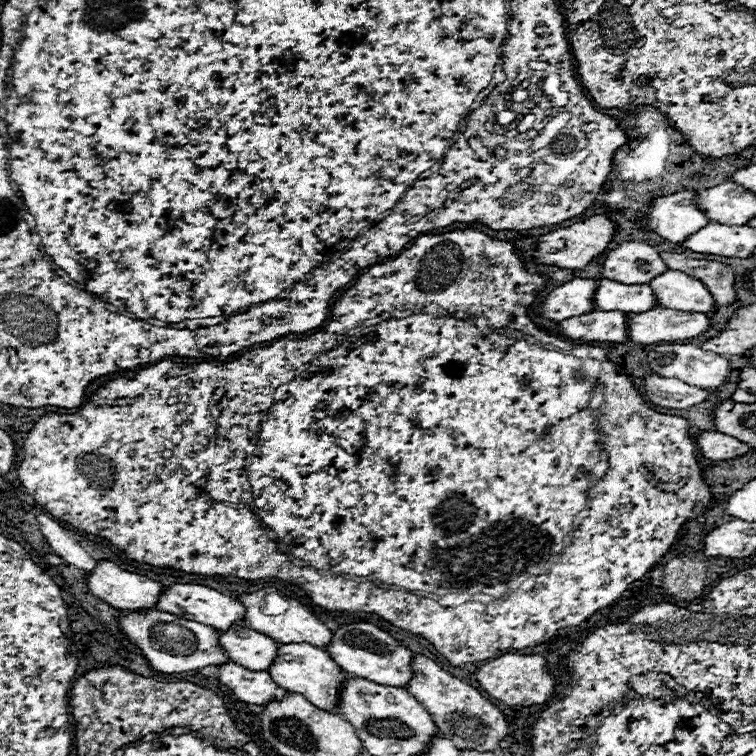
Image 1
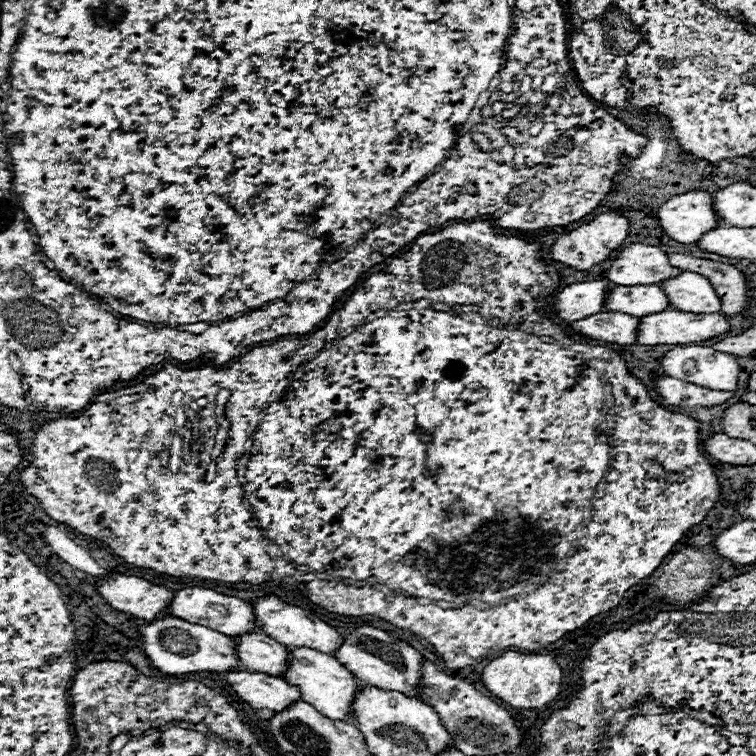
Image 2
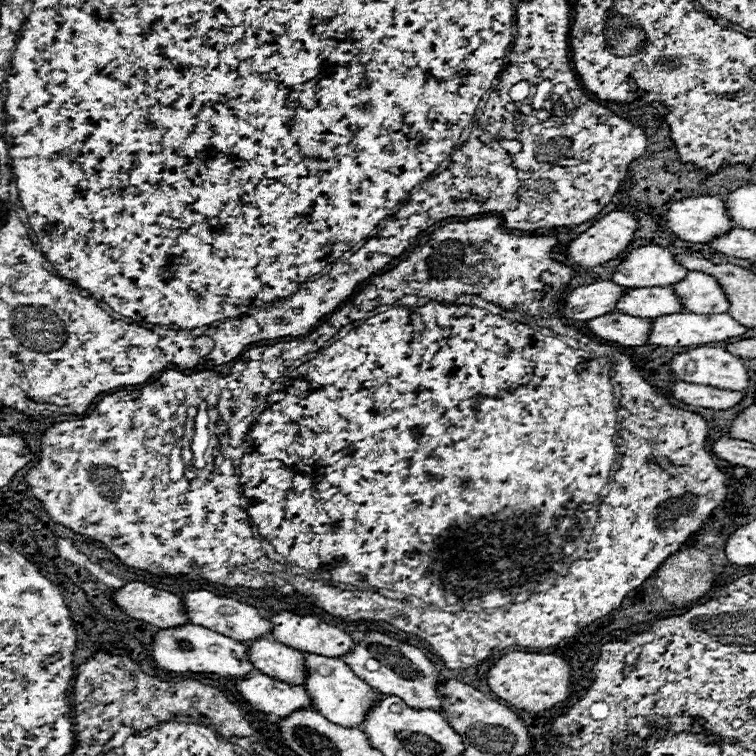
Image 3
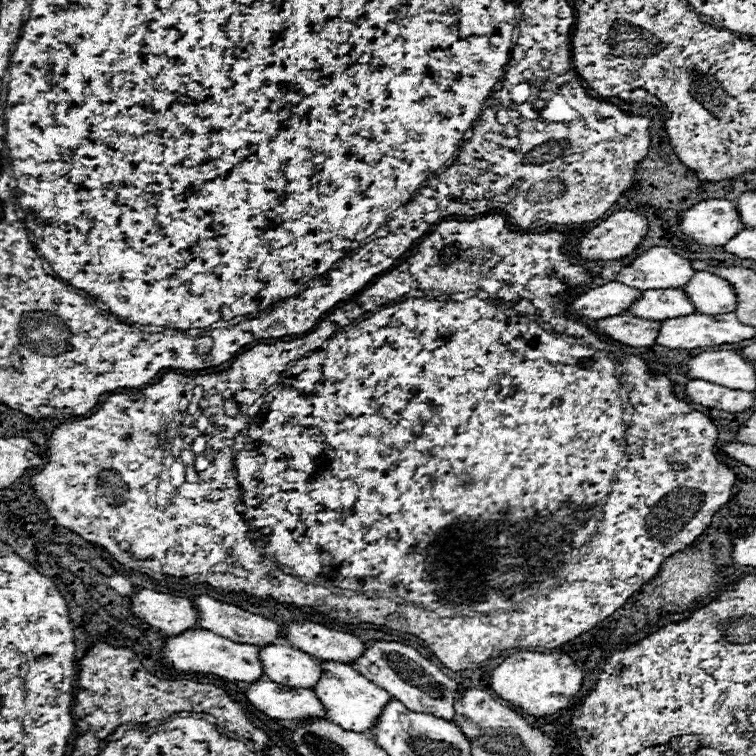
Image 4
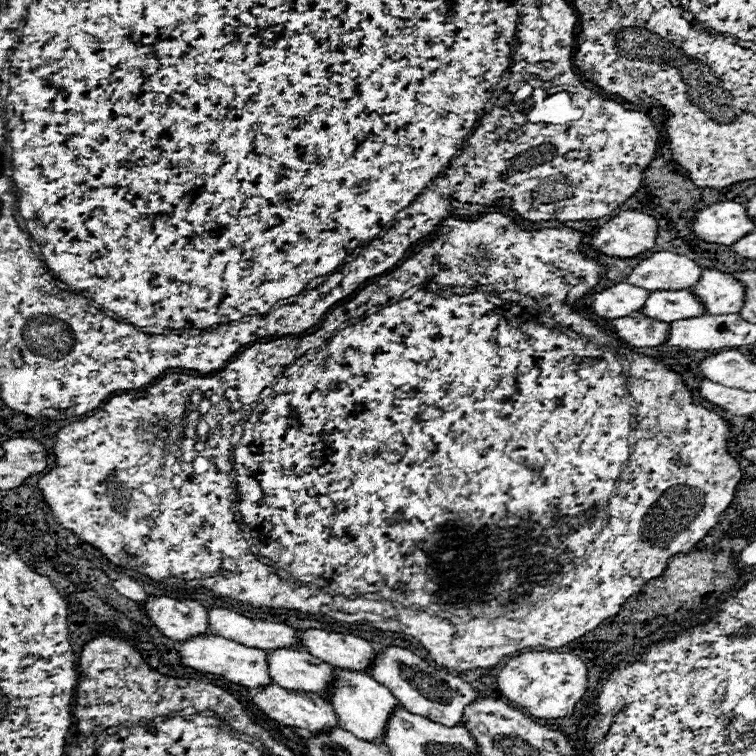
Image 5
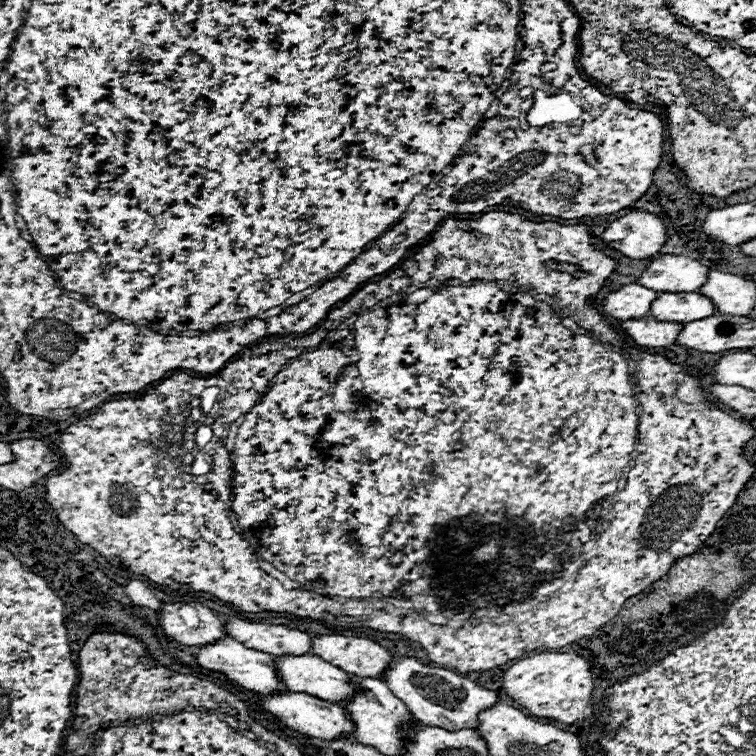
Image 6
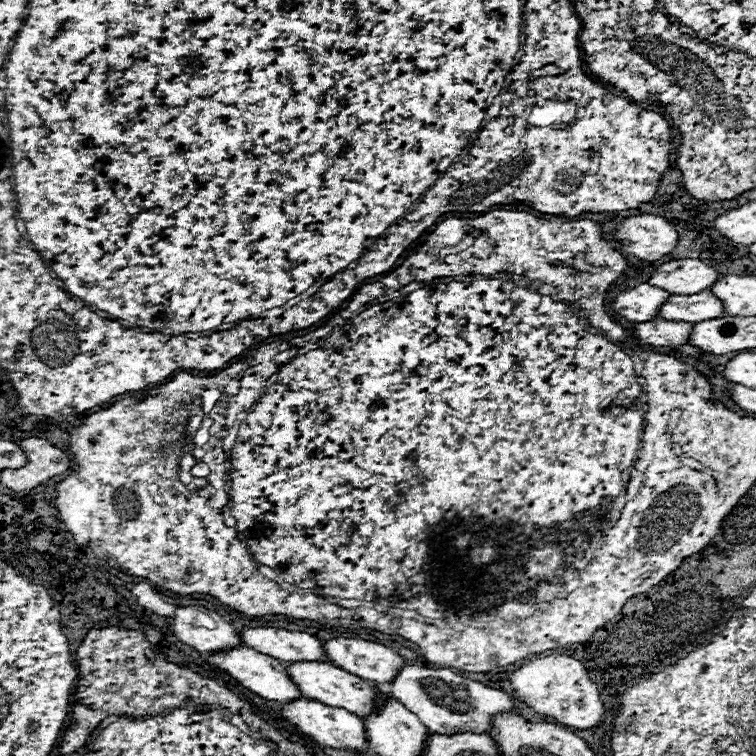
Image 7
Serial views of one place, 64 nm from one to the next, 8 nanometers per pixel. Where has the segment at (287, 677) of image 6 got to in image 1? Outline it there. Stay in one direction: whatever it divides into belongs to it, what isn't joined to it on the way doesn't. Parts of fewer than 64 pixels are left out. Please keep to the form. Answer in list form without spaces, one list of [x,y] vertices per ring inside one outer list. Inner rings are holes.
[[[234,624],[230,630],[222,632],[220,644],[226,656],[230,656],[230,660],[234,660],[236,664],[242,664],[244,668],[268,670],[274,658],[278,656],[278,644],[272,638],[244,624]]]

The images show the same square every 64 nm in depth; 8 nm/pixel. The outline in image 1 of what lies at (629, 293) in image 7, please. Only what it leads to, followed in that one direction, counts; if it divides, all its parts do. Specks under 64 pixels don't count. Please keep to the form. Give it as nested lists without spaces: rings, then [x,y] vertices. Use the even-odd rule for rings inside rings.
[[[574,278],[550,290],[546,298],[532,308],[532,312],[546,320],[564,320],[570,316],[580,316],[582,312],[592,312],[596,282]]]

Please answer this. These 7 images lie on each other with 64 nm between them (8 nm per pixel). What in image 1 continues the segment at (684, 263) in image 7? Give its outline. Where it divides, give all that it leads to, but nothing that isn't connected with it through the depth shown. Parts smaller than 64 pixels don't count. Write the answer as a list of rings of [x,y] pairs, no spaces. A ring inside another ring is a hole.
[[[622,242],[608,250],[602,262],[602,276],[622,284],[648,284],[654,276],[668,270],[658,250],[644,242]]]

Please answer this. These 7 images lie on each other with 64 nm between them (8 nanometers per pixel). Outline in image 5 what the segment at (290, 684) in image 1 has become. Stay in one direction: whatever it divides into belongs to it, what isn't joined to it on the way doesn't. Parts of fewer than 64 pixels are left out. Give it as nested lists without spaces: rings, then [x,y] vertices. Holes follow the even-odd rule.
[[[338,668],[338,676],[332,684],[332,690],[328,690],[324,696],[334,706],[340,726],[346,728],[348,732],[354,732],[354,736],[360,736],[362,740],[370,742],[378,742],[382,738],[388,716],[394,710],[394,706],[398,706],[398,700],[390,694],[386,686],[378,684],[376,680],[372,680],[362,672],[344,670],[344,668]]]

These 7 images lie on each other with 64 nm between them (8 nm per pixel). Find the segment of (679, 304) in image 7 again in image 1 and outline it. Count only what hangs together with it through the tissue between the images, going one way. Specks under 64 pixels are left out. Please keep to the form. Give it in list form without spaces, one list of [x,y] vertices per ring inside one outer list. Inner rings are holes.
[[[600,278],[594,292],[594,308],[620,312],[646,312],[658,306],[656,296],[648,284],[620,284]]]

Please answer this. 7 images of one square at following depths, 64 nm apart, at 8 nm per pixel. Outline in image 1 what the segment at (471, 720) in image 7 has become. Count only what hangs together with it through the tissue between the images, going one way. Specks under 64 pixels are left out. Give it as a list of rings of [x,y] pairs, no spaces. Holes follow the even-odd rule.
[[[354,622],[354,624],[342,624],[332,630],[332,640],[324,648],[334,656],[334,662],[352,676],[362,676],[368,680],[374,680],[376,684],[390,684],[404,688],[412,676],[410,660],[412,652],[406,650],[398,640],[394,640],[388,632],[382,628],[370,624],[370,622]],[[358,638],[358,648],[352,648],[352,644]]]

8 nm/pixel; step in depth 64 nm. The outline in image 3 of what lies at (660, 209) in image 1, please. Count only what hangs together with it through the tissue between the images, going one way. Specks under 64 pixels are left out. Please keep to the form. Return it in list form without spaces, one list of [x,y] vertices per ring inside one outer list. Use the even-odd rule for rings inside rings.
[[[690,196],[678,202],[672,202],[666,212],[666,222],[668,222],[668,228],[680,240],[694,242],[694,244],[706,244],[710,238],[726,234],[730,228],[734,228],[734,222],[728,218],[720,196]]]

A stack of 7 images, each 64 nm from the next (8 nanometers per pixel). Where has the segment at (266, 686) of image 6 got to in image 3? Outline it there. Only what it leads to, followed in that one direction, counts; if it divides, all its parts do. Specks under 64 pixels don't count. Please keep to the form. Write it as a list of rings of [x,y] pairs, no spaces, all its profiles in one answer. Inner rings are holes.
[[[196,624],[154,630],[152,654],[154,662],[166,672],[210,672],[218,676],[250,676],[254,672],[244,644]]]

